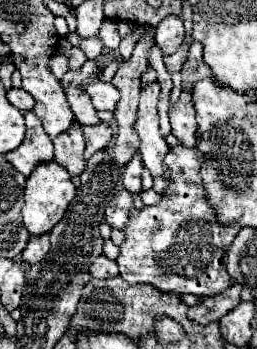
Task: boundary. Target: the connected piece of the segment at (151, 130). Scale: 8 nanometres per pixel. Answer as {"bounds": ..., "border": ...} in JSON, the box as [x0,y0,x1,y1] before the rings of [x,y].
{"bounds":[135,83,171,193],"border":[[[149,83],[141,87],[139,109],[135,119],[135,131],[141,141],[141,157],[145,167],[155,177],[155,191],[163,193],[171,181],[165,177],[163,159],[169,151],[167,141],[159,133],[159,115],[157,115],[157,99],[159,99],[159,85]]]}

